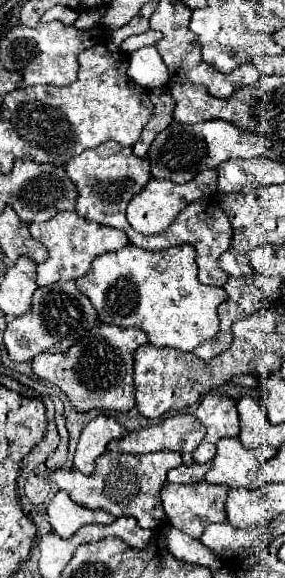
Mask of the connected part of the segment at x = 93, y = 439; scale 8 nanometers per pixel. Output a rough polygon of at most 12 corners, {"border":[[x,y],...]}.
{"border":[[111,416],[81,432],[75,468],[93,474],[95,460],[125,428]]}

